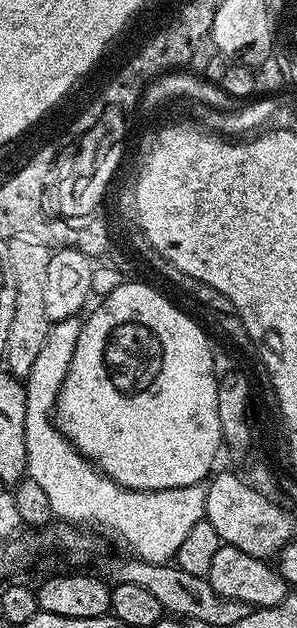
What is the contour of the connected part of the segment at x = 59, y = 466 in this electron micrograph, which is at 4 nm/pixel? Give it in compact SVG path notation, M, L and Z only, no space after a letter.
M79 318L60 319L53 322L48 328L46 341L38 352L38 357L34 357L34 365L26 377L28 396L26 397L26 429L24 432L26 433L26 461L28 462L27 478L38 481L38 486L45 491L50 501L50 509L57 520L65 519L63 521L65 524L75 525L80 529L101 531L102 534L117 539L128 550L125 552L131 553L142 561L166 563L175 560L178 545L182 545L182 540L190 534L193 525L198 525L198 521L204 518L205 484L195 483L186 485L182 489L158 489L157 491L135 491L118 485L75 450L72 444L60 434L54 422L52 414L56 405L56 397L60 393L60 386L66 375L70 357L74 353L80 324Z

